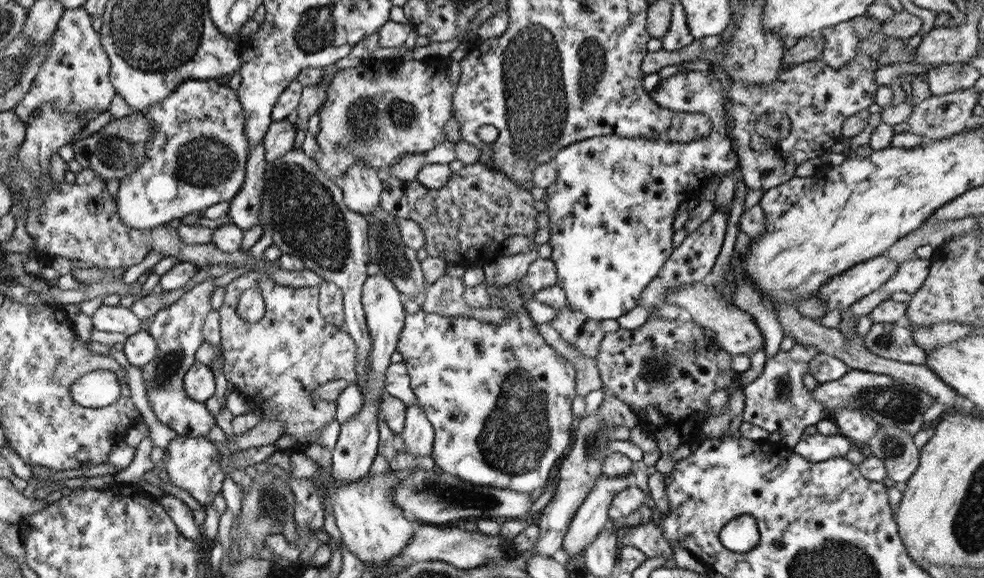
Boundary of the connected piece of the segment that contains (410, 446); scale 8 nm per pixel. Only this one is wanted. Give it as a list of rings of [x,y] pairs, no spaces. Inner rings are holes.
[[[417,402],[405,405],[403,416],[403,430],[400,437],[403,439],[405,452],[415,458],[430,457],[434,436],[433,427]]]

